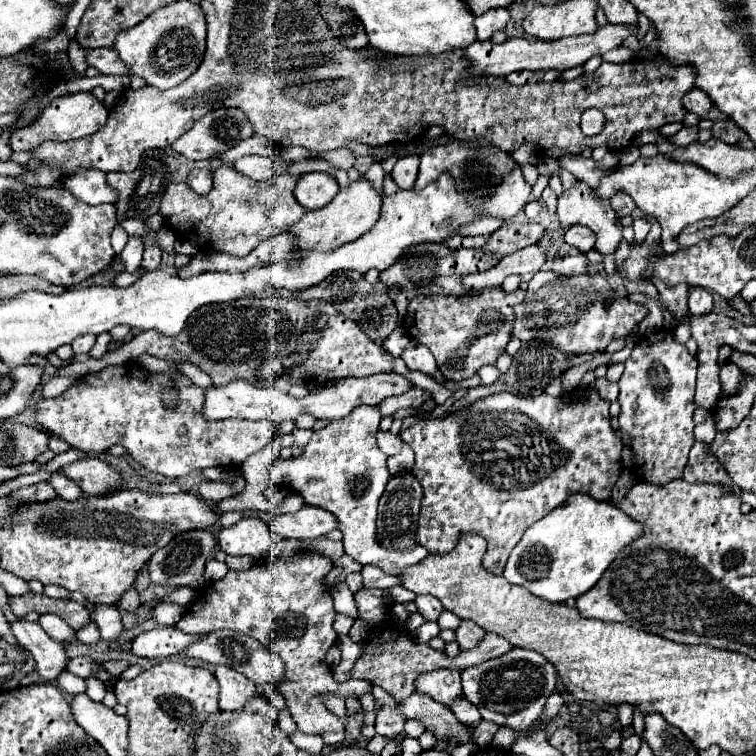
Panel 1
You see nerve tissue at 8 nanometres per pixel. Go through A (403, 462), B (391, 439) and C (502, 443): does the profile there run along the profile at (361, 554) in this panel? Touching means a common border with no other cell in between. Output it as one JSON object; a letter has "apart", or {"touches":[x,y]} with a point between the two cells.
{"A":{"touches":[387,466]},"B":{"touches":[379,446]},"C":{"touches":[424,547]}}

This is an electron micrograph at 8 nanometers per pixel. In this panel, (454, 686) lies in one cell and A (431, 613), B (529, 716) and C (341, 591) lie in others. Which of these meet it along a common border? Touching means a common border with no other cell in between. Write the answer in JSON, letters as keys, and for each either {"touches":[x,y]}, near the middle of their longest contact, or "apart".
{"A":"apart","B":{"touches":[460,683]},"C":"apart"}

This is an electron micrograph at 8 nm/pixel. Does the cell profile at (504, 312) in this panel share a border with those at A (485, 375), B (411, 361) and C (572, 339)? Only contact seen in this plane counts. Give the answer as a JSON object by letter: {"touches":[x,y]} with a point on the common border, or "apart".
{"A":{"touches":[486,365]},"B":{"touches":[429,351]},"C":{"touches":[514,314]}}

